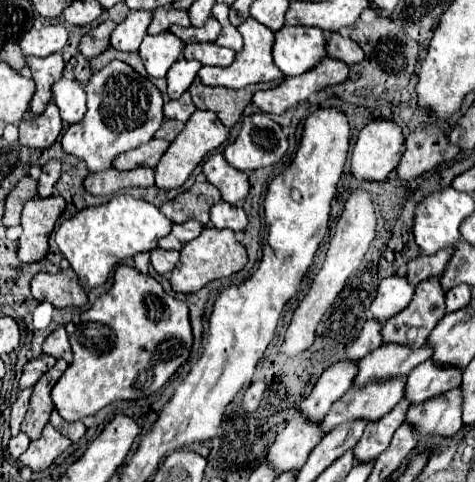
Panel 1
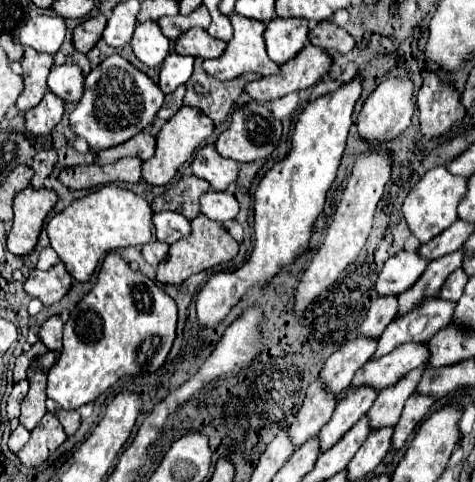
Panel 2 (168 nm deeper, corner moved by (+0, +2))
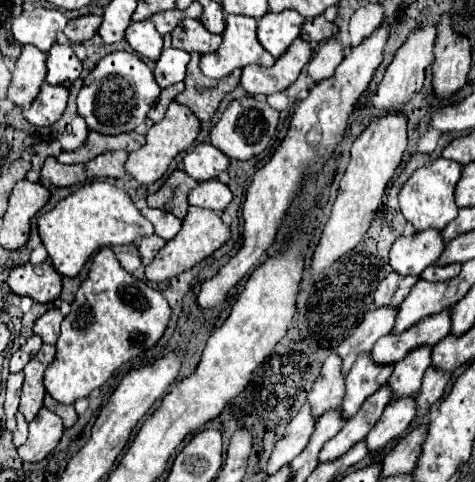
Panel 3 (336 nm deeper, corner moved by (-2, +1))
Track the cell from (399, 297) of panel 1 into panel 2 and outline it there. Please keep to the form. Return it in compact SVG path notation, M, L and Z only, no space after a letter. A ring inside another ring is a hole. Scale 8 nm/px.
M397 251L391 255L379 277L377 277L377 293L379 295L399 295L409 289L425 271L429 261L419 255L419 251Z

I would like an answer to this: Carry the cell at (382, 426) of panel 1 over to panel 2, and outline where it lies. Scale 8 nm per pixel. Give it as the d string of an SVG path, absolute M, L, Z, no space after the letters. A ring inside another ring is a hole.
M413 369L413 373L409 373L409 377L403 377L401 381L397 381L397 385L391 385L389 389L385 389L385 393L379 393L373 407L369 409L369 421L371 421L373 429L397 425L403 405L409 399L409 395L415 391L415 387L421 379L421 373L423 373L423 369Z

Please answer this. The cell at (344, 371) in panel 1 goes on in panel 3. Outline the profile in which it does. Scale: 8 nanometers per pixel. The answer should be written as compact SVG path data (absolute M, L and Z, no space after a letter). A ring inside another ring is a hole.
M377 308L377 310L365 314L359 328L347 340L343 340L339 344L339 348L335 350L343 362L343 366L341 366L343 374L347 374L351 370L351 366L355 364L355 360L361 354L369 354L381 336L391 332L393 322L395 322L395 310Z

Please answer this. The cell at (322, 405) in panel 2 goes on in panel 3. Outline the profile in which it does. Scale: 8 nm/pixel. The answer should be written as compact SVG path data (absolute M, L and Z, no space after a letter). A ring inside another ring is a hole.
M329 354L321 368L321 376L315 380L311 392L307 394L307 402L311 404L311 416L315 420L339 406L345 394L343 382L345 382L345 376L341 374L339 356Z

